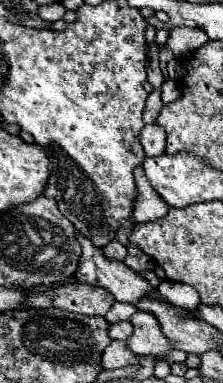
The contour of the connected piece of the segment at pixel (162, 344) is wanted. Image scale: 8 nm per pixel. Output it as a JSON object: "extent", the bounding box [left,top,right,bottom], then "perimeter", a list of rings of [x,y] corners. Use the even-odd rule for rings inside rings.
{"extent":[128,311,172,355],"perimeter":[[[138,311],[132,315],[130,323],[134,325],[134,333],[128,339],[128,347],[136,355],[168,355],[172,345],[164,337],[160,323],[152,313]]]}

